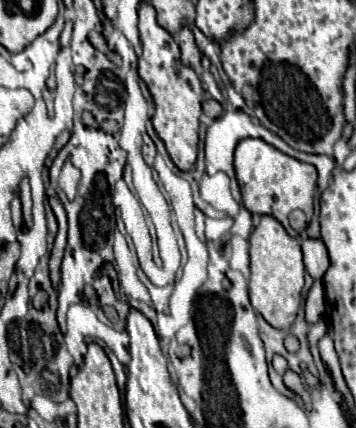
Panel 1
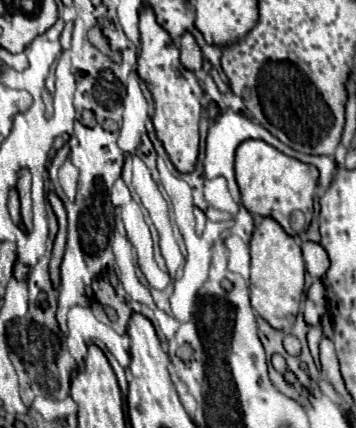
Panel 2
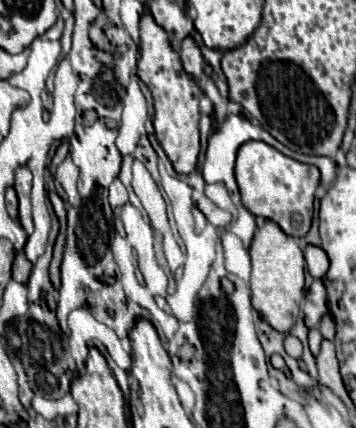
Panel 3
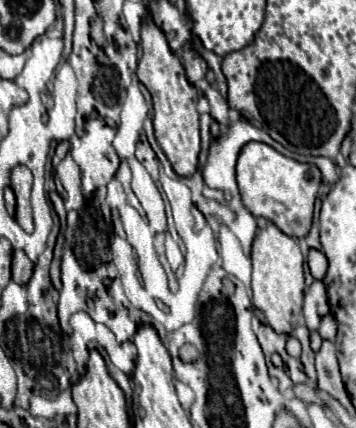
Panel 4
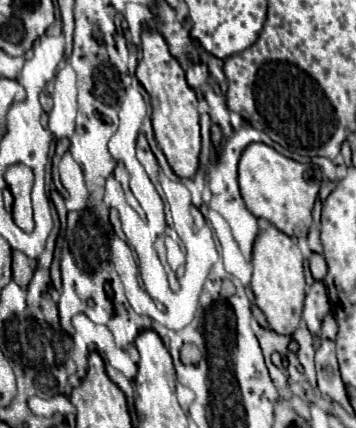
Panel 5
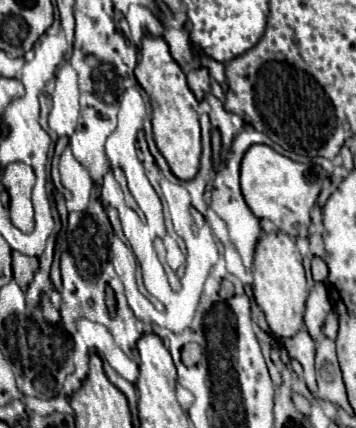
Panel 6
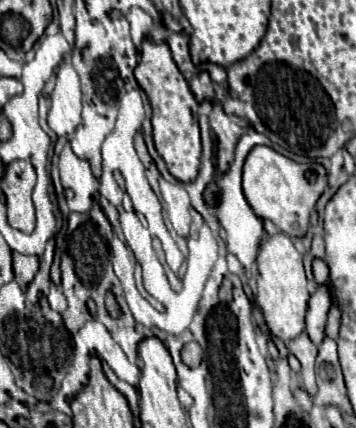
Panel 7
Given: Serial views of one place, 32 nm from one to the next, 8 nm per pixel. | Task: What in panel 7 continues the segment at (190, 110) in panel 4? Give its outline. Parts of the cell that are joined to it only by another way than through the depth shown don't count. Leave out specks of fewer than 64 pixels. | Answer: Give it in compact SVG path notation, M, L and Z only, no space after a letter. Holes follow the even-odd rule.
M144 38L140 50L140 62L134 70L140 88L146 92L152 106L154 144L158 154L166 160L166 166L180 182L192 182L200 166L200 128L198 128L198 102L188 88L184 74L172 60L166 42L154 42Z

